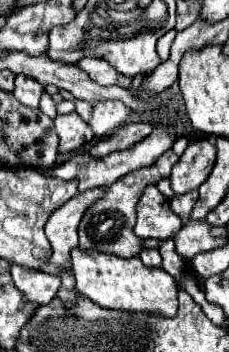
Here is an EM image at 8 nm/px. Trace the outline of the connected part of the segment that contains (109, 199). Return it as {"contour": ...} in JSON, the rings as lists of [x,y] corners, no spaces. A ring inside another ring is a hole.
{"contour":[[[168,150],[154,164],[144,166],[140,170],[134,170],[134,172],[118,178],[112,186],[108,186],[104,198],[94,202],[94,206],[90,206],[90,210],[86,210],[86,214],[82,216],[82,222],[78,226],[80,248],[82,250],[98,250],[98,252],[106,252],[106,254],[116,254],[120,258],[138,256],[140,250],[142,250],[142,240],[138,240],[138,236],[134,234],[136,202],[138,202],[140,194],[144,192],[144,188],[148,184],[156,184],[162,178],[168,178],[170,170],[176,162],[178,162],[178,156],[172,150]]]}

